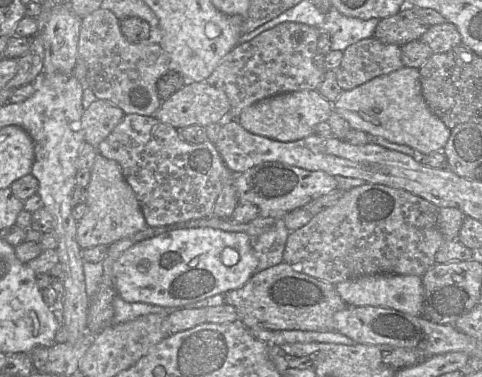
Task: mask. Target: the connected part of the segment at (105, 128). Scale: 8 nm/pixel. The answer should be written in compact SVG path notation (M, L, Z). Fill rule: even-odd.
M97 99L84 109L81 124L85 142L97 148L122 121L125 113L119 107Z

